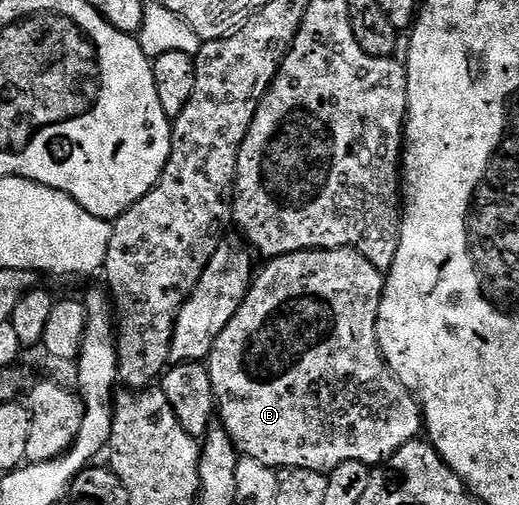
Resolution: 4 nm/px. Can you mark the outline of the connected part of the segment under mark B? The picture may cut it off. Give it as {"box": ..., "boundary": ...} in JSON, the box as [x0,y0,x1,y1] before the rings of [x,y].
{"box":[207,249,423,473],"boundary":[[[352,249],[335,251],[296,251],[290,255],[280,255],[278,259],[268,260],[266,267],[256,272],[252,285],[249,286],[243,305],[239,305],[239,313],[227,321],[227,329],[219,333],[219,341],[211,349],[207,366],[213,397],[219,408],[219,419],[233,437],[238,452],[246,459],[254,459],[274,469],[307,469],[328,473],[335,465],[343,465],[343,461],[363,461],[370,465],[380,465],[388,461],[403,445],[414,442],[417,434],[423,431],[423,412],[417,396],[413,395],[393,376],[385,359],[381,356],[381,346],[377,340],[377,318],[381,298],[385,296],[385,275],[367,257]]]}

